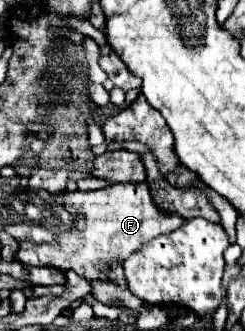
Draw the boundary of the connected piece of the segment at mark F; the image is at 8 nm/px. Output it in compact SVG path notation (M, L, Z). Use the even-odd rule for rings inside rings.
M111 183L97 191L73 191L63 193L63 205L71 215L83 211L87 215L87 227L83 233L71 229L59 235L51 243L19 241L17 259L27 265L53 265L61 269L73 269L85 279L105 279L109 265L115 261L125 261L141 245L155 239L159 233L175 231L183 225L185 217L179 213L169 213L157 207L147 183Z

